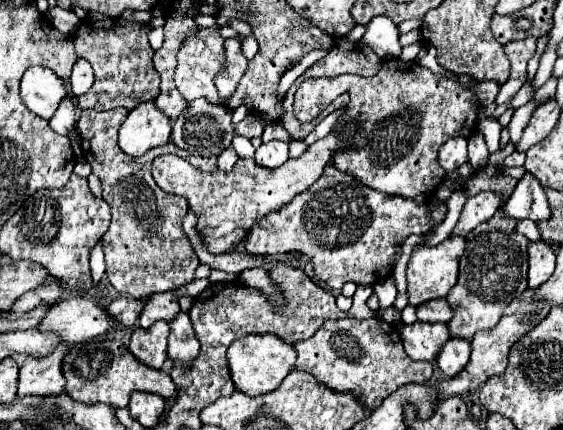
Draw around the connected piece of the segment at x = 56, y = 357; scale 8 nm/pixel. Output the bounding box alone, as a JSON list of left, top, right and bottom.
[17,344,67,396]

